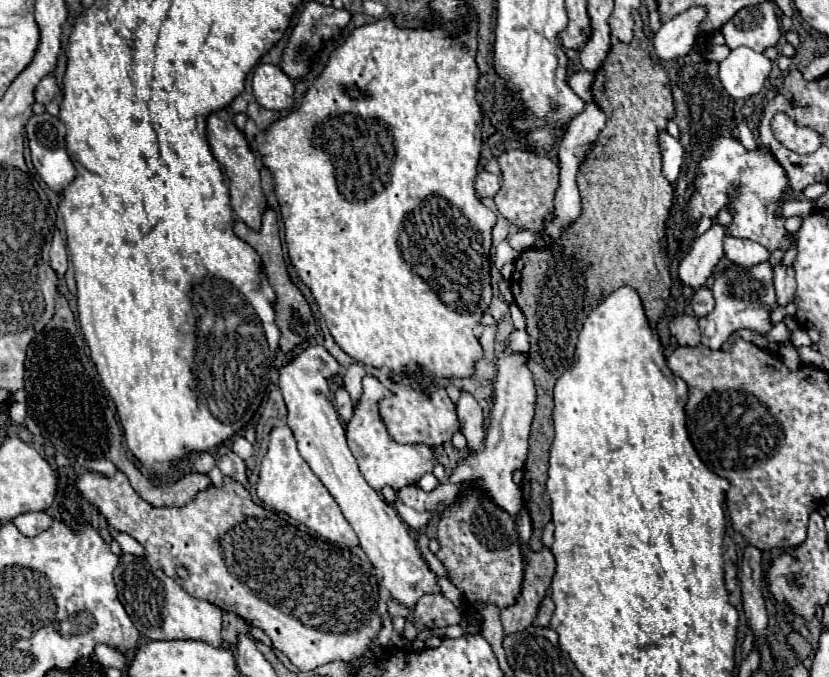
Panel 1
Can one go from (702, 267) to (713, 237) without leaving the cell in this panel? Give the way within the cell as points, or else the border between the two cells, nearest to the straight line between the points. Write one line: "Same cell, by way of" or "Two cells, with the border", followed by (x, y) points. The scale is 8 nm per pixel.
Same cell, by way of (709, 252)

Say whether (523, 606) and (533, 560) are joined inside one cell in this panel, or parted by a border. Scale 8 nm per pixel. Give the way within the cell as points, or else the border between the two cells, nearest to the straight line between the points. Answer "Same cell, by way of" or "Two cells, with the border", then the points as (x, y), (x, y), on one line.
Same cell, by way of (525, 606)

